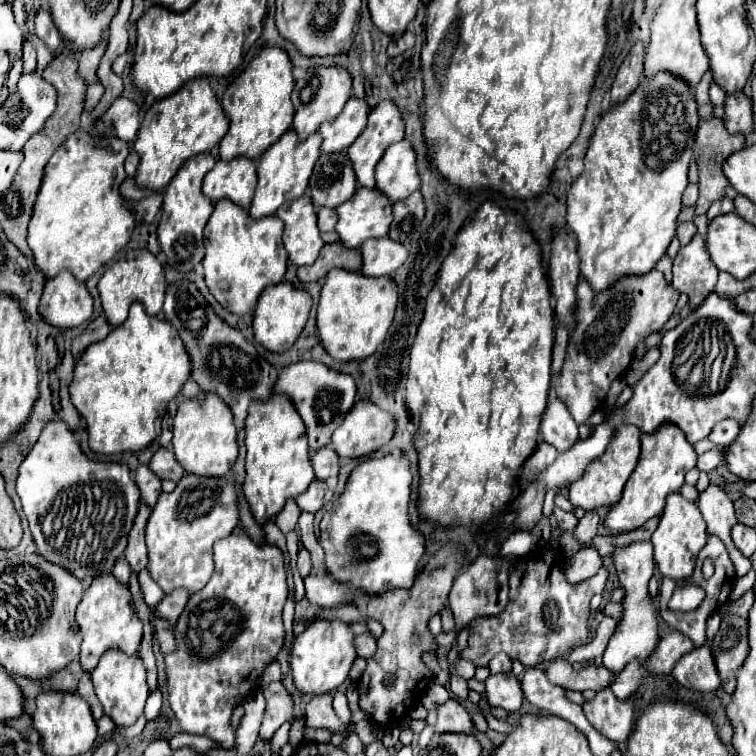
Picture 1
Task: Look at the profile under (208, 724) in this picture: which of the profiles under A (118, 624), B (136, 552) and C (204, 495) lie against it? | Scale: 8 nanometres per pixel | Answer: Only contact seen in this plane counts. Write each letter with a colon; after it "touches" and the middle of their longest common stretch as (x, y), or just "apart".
A: apart
B: apart
C: touches (213, 561)

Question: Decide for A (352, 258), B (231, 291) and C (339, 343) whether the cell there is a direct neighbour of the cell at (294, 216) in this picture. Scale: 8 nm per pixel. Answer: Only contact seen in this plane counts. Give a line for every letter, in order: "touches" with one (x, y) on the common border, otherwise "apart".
A: touches (315, 258)
B: touches (282, 237)
C: apart

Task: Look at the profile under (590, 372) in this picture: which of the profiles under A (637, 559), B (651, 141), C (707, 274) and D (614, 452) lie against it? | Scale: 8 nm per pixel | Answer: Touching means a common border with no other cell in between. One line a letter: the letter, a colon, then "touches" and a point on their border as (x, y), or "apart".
A: apart
B: touches (615, 282)
C: touches (675, 288)
D: apart

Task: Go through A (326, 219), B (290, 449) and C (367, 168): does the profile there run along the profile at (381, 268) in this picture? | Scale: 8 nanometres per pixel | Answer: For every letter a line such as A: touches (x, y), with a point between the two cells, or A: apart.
A: apart
B: apart
C: apart

